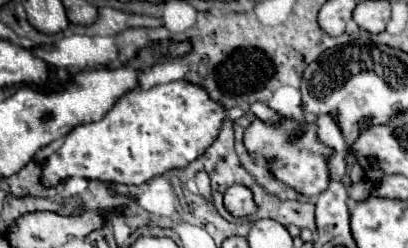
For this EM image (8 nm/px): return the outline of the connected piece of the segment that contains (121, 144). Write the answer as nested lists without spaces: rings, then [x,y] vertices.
[[[175,80],[167,84],[153,86],[149,90],[131,90],[127,92],[115,106],[109,110],[99,122],[89,122],[73,128],[63,146],[53,152],[43,164],[45,186],[57,186],[61,180],[71,176],[83,176],[91,180],[103,182],[119,182],[119,184],[143,184],[153,176],[161,176],[173,168],[185,168],[197,156],[201,156],[219,136],[223,120],[237,120],[247,110],[241,108],[223,108],[219,102],[207,96],[207,90],[189,80]]]

